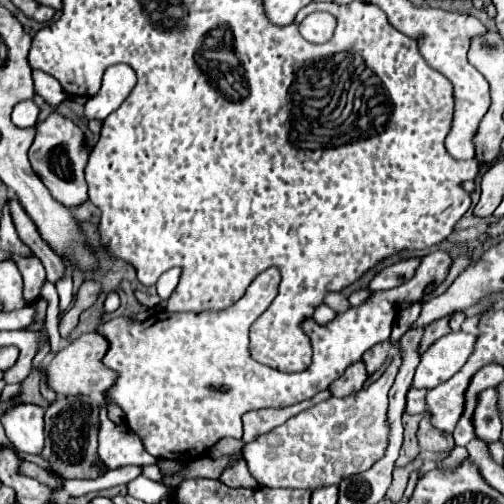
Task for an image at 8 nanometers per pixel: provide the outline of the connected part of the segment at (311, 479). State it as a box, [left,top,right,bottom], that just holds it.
[242,364,398,492]

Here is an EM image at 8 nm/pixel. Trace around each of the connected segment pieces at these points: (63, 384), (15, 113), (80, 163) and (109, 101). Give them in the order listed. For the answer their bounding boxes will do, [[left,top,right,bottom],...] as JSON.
[[46,332,114,396],[12,100,40,128],[28,114,90,206],[84,64,136,120]]

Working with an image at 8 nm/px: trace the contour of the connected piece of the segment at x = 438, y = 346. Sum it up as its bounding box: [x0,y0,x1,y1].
[414,332,476,388]

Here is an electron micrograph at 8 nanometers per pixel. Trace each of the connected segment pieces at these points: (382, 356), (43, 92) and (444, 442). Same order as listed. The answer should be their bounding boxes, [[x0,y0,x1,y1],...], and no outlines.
[[362,340,394,374],[32,70,66,106],[416,416,454,452]]

